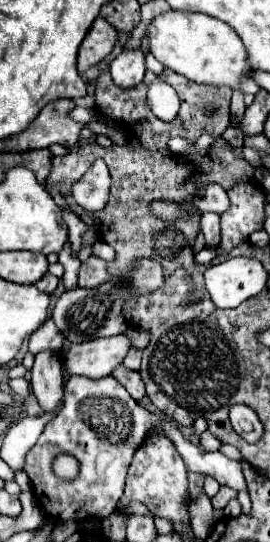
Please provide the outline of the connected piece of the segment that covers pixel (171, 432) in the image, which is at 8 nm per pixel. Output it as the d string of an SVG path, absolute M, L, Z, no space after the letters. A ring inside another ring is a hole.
M71 375L65 383L65 405L55 419L45 425L35 447L27 453L25 473L29 475L35 495L41 507L63 519L85 521L91 517L105 519L119 503L125 485L127 467L135 451L145 443L149 435L165 435L173 441L177 453L183 457L187 471L209 475L221 485L227 485L235 491L247 489L241 461L229 459L221 451L205 451L199 445L193 445L173 421L163 419L161 415L151 413L141 407L115 377L89 379L81 375ZM57 455L73 455L79 461L79 473L75 479L59 479L53 473L53 461Z

